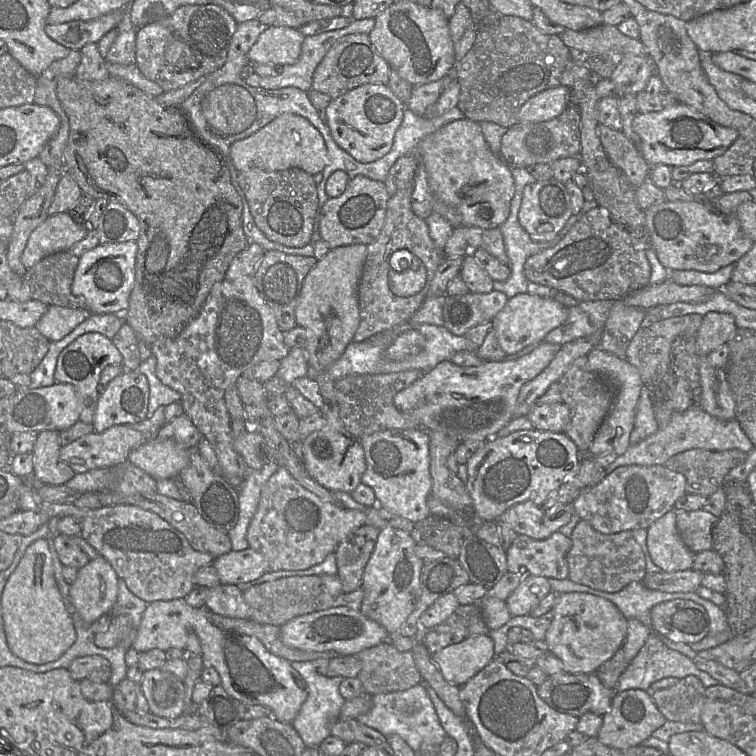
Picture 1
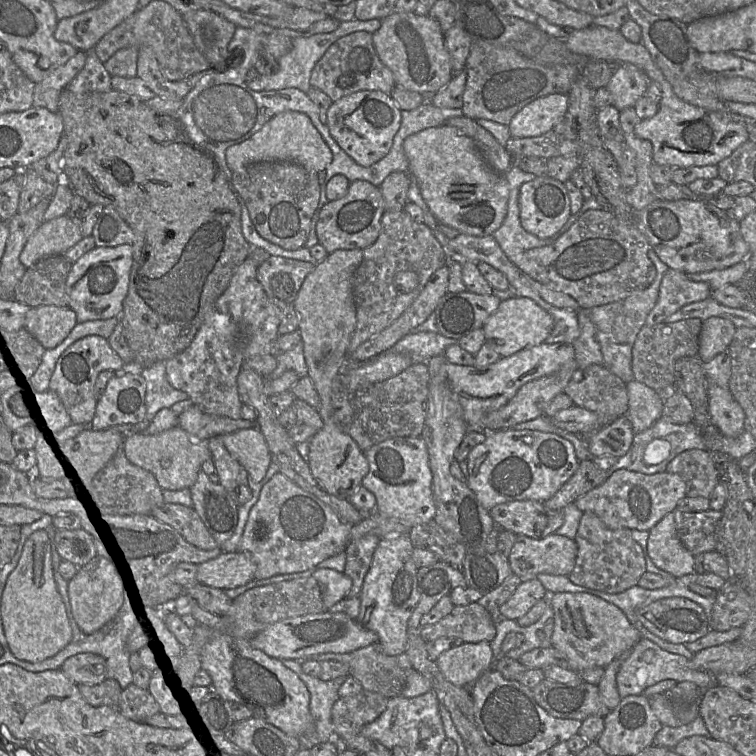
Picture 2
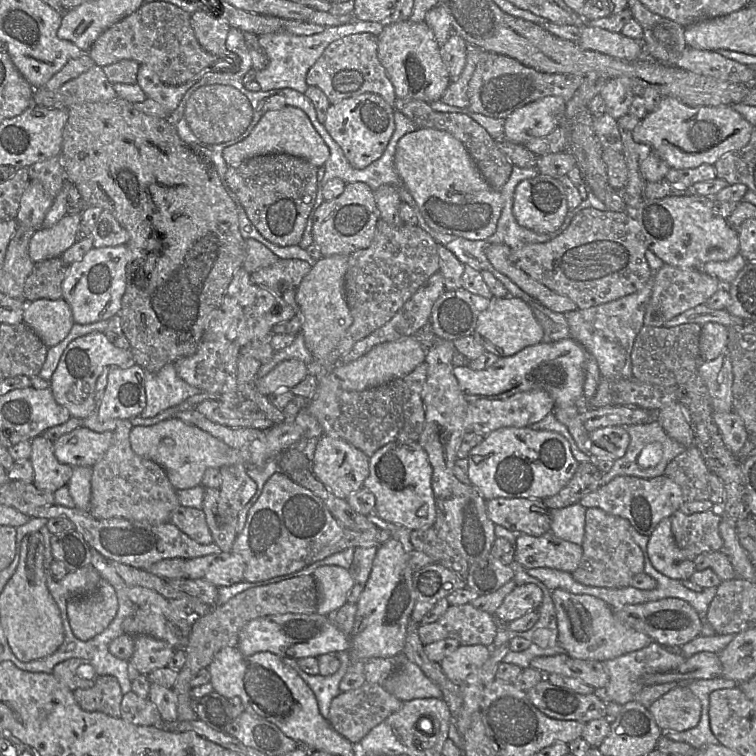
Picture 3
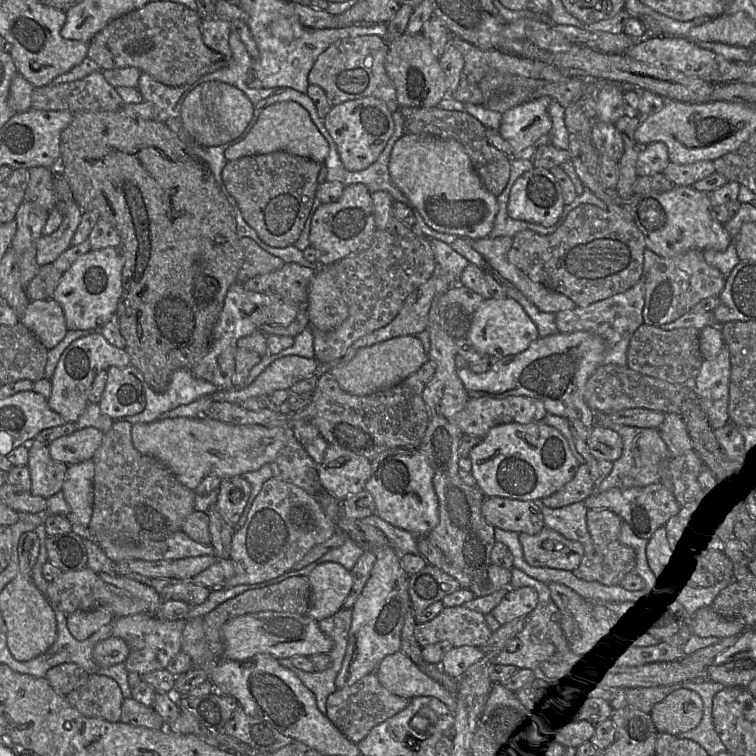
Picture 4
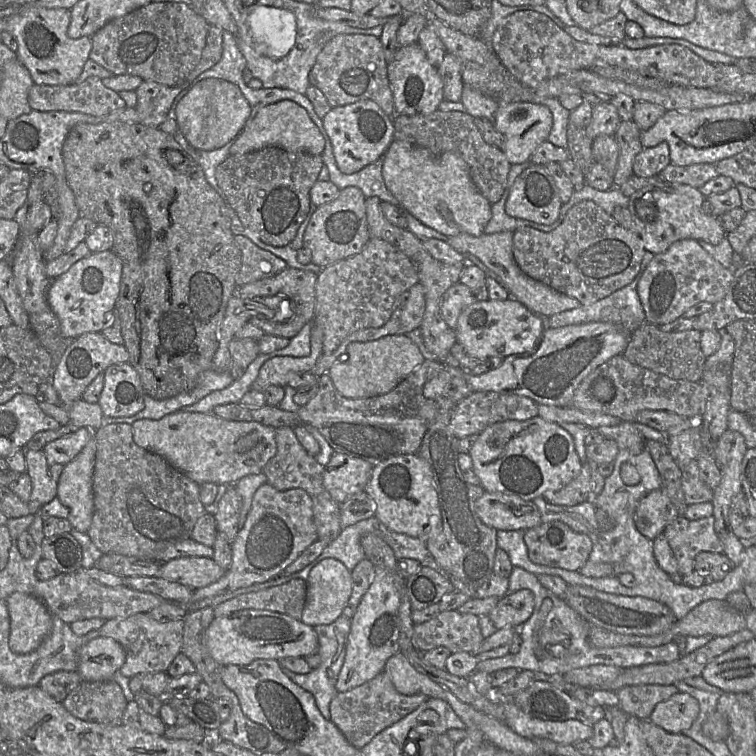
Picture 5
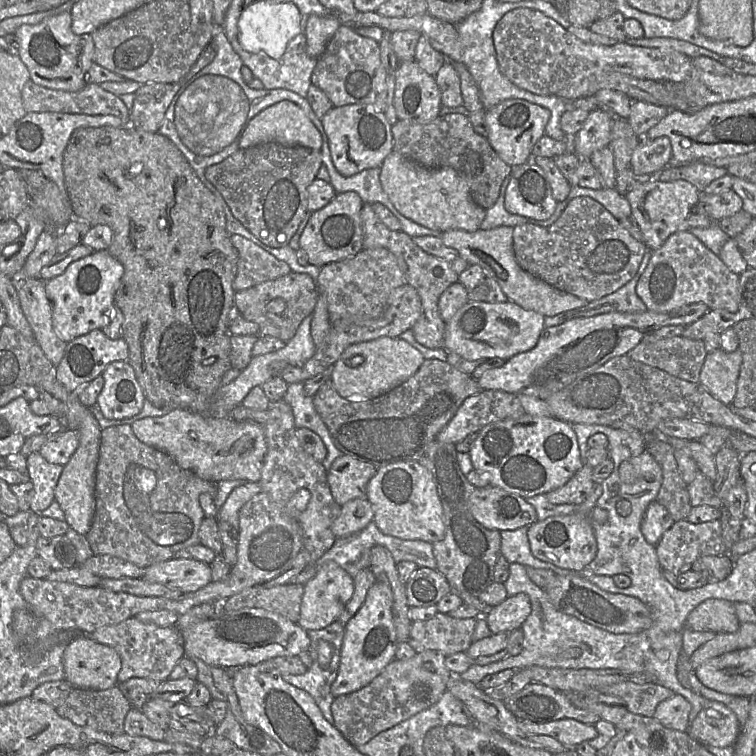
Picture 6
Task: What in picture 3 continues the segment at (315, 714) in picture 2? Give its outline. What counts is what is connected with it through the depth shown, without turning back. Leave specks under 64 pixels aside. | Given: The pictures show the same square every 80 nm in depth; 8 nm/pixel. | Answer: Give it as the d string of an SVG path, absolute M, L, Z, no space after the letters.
M349 650L338 652L338 654L337 657L341 662L341 666L337 672L330 676L321 676L319 674L309 675L299 667L296 659L282 658L288 666L293 668L300 675L304 682L314 692L319 711L327 720L329 717L331 701L341 693L339 684L346 674L350 663Z

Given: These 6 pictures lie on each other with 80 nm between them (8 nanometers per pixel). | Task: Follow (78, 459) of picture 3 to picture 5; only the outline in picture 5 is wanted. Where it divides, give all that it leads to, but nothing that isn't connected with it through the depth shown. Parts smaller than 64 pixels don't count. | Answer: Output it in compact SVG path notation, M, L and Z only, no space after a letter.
M87 427L74 429L70 434L46 444L42 451L49 463L66 465L78 455L92 436L94 432Z

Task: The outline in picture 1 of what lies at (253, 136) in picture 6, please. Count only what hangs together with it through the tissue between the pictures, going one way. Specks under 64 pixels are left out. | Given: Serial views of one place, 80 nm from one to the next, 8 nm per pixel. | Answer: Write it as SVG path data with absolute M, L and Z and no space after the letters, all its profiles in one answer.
M292 113L279 115L251 136L231 144L229 157L236 171L260 169L270 172L299 168L312 176L322 172L329 162L321 133L306 118Z

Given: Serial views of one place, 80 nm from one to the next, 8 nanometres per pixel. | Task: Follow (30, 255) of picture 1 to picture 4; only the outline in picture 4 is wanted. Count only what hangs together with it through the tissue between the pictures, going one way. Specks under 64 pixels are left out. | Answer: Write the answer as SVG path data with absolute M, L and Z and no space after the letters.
M76 202L68 208L59 228L50 235L43 235L37 242L36 261L39 266L53 263L71 247L72 238L84 211Z

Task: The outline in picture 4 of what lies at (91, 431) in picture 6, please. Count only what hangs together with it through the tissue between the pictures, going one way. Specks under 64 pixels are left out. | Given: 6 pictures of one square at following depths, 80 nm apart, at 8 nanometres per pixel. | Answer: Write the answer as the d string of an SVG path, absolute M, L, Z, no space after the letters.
M92 459L68 465L61 490L71 513L84 526L93 514L94 474Z

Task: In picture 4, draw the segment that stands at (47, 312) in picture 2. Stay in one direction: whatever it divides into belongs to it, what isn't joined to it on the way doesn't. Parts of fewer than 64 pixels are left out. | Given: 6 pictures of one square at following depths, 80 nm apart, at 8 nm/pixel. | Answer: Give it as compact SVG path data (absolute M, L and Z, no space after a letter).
M54 299L30 301L21 323L48 349L55 347L67 334L64 312Z

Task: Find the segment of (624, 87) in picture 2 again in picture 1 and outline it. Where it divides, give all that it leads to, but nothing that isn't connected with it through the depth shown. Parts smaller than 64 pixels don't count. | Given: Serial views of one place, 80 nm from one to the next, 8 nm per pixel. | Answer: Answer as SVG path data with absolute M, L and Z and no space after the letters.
M625 54L610 79L617 86L620 98L643 91L654 74L655 64L648 54Z

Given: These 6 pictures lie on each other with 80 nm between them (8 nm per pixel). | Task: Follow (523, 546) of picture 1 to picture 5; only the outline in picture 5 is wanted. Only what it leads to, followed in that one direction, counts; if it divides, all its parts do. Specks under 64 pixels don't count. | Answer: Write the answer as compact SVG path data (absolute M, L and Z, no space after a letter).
M550 521L525 530L529 559L535 564L579 571L588 561L592 541L561 521Z

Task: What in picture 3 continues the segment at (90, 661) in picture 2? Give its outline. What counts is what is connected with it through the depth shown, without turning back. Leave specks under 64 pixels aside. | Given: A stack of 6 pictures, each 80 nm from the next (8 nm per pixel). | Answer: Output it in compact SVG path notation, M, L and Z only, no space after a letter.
M71 658L57 664L52 674L71 691L92 687L98 678L93 666L81 658Z

